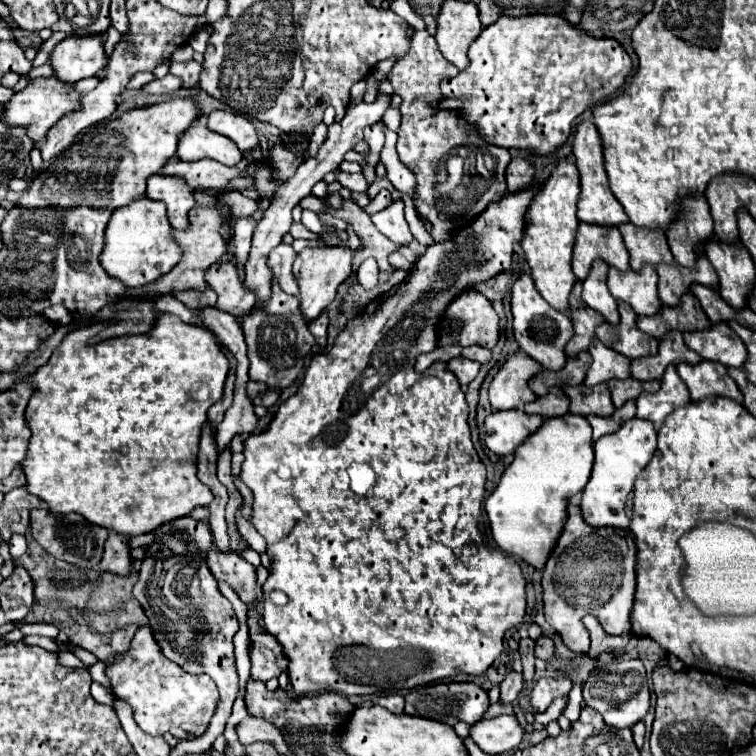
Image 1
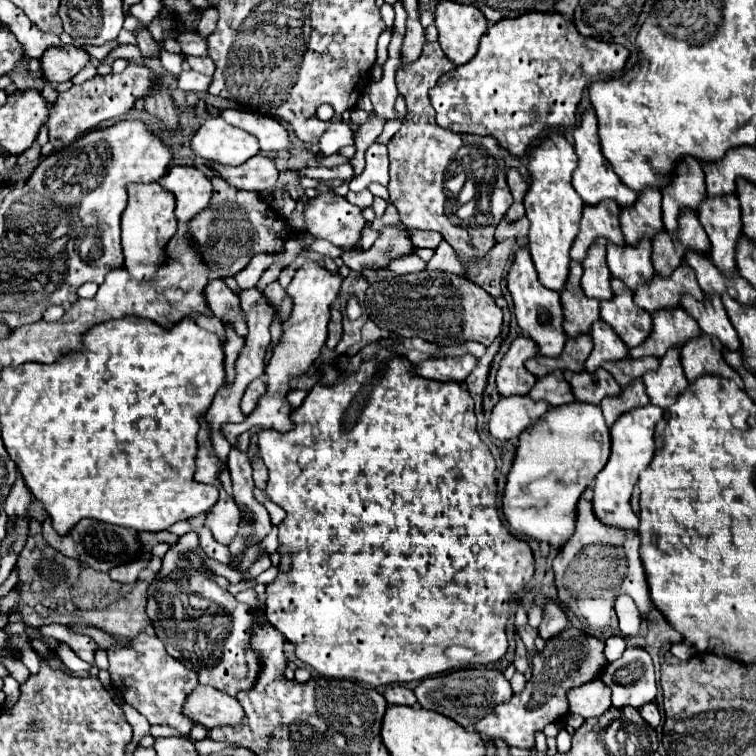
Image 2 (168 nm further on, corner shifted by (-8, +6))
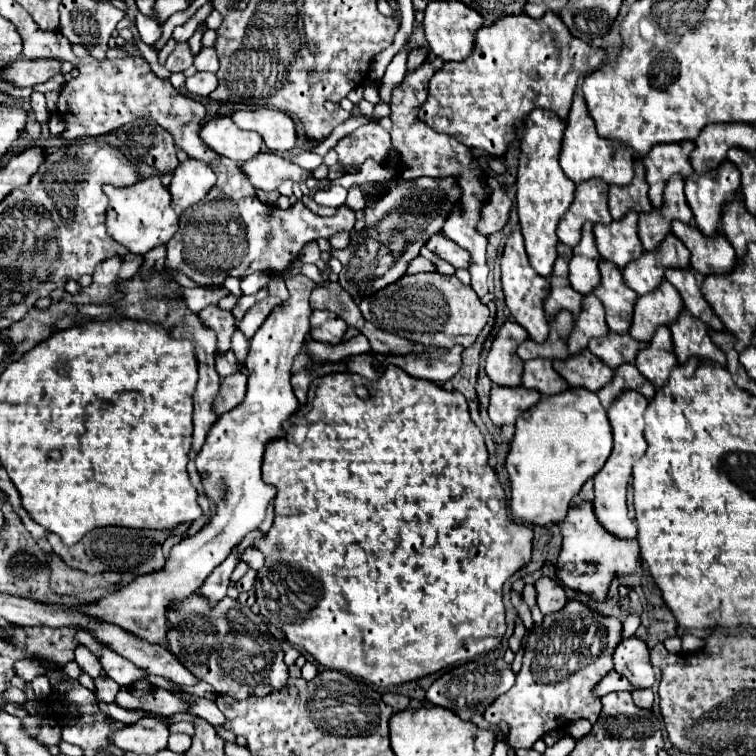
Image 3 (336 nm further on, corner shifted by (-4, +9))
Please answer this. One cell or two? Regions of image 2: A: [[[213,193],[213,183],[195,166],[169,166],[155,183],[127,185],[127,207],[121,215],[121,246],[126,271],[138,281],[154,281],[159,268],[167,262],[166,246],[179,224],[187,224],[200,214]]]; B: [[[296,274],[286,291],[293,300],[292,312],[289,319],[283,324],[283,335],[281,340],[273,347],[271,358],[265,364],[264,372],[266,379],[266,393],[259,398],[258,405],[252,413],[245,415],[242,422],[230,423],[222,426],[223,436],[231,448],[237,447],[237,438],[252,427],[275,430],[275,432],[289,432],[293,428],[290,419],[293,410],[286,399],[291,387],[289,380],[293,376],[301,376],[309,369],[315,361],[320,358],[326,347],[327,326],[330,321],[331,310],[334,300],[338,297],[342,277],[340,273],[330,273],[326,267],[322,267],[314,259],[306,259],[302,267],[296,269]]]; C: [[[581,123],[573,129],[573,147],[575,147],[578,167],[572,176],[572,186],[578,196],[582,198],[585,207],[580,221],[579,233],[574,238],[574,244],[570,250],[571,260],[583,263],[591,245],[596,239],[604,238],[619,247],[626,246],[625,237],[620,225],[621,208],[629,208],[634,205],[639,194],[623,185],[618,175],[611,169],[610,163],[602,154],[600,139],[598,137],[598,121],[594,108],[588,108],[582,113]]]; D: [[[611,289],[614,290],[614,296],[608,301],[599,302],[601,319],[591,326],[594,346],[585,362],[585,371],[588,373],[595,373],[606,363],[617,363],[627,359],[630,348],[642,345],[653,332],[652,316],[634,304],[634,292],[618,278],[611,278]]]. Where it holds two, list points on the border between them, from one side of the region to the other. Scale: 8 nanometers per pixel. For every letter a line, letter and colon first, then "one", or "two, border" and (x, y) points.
A: two, border (157, 182), (173, 195), (173, 215), (179, 223)
B: one
C: two, border (585, 205), (592, 205), (602, 200), (612, 199), (621, 207)
D: two, border (601, 317), (615, 333), (629, 348)

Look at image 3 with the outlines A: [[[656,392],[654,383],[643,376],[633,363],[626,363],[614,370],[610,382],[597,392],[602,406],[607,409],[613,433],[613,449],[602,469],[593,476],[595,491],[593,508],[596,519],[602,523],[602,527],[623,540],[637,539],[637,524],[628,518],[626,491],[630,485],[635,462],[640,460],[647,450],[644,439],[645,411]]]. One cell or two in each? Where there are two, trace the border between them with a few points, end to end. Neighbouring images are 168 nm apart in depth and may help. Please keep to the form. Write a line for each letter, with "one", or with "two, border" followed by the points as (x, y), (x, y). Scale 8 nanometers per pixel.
A: two, border (649, 400), (636, 390), (630, 389), (621, 393), (608, 409)

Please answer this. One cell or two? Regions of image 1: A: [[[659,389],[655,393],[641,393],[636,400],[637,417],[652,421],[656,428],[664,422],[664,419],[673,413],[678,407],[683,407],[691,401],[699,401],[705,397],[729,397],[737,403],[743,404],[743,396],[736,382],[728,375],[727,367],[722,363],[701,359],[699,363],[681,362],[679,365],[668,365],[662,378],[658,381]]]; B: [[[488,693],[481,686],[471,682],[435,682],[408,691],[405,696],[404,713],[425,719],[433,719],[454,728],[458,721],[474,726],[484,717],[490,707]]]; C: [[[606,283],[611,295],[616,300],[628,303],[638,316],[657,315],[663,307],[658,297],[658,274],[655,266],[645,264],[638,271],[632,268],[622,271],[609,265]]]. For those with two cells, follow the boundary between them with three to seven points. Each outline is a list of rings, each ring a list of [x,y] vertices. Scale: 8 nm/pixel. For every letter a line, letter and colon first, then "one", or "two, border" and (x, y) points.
A: two, border (677, 366), (677, 373), (685, 384), (691, 400)
B: one
C: one

